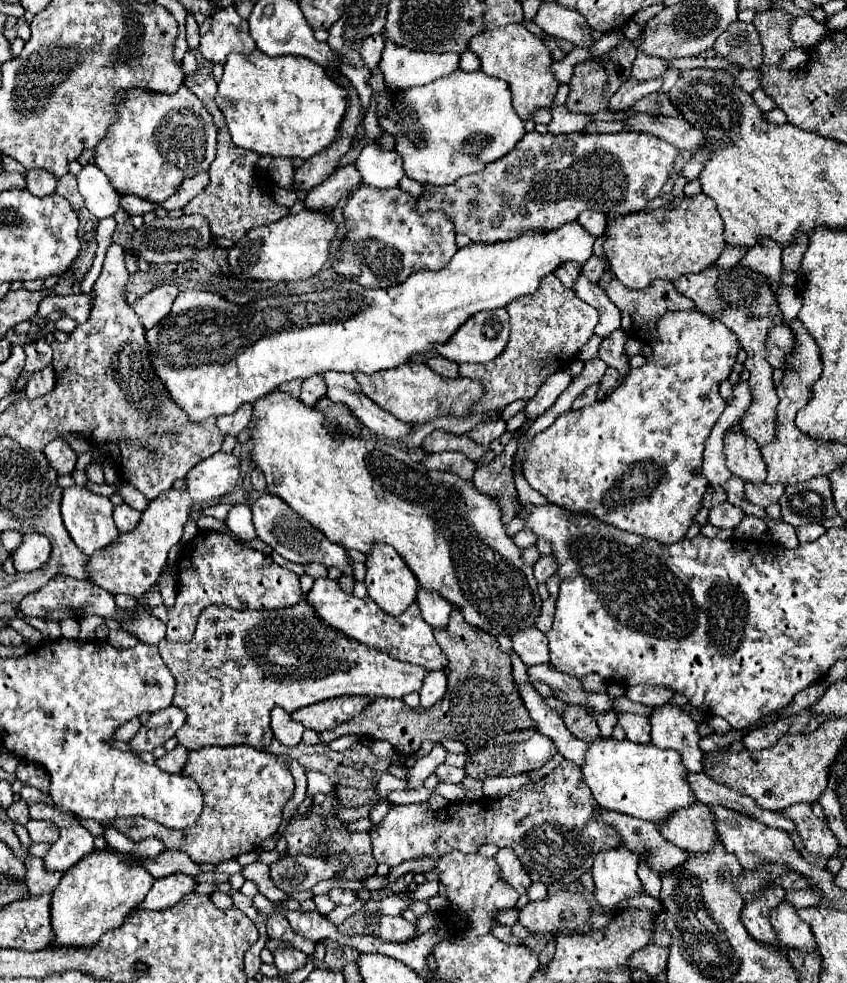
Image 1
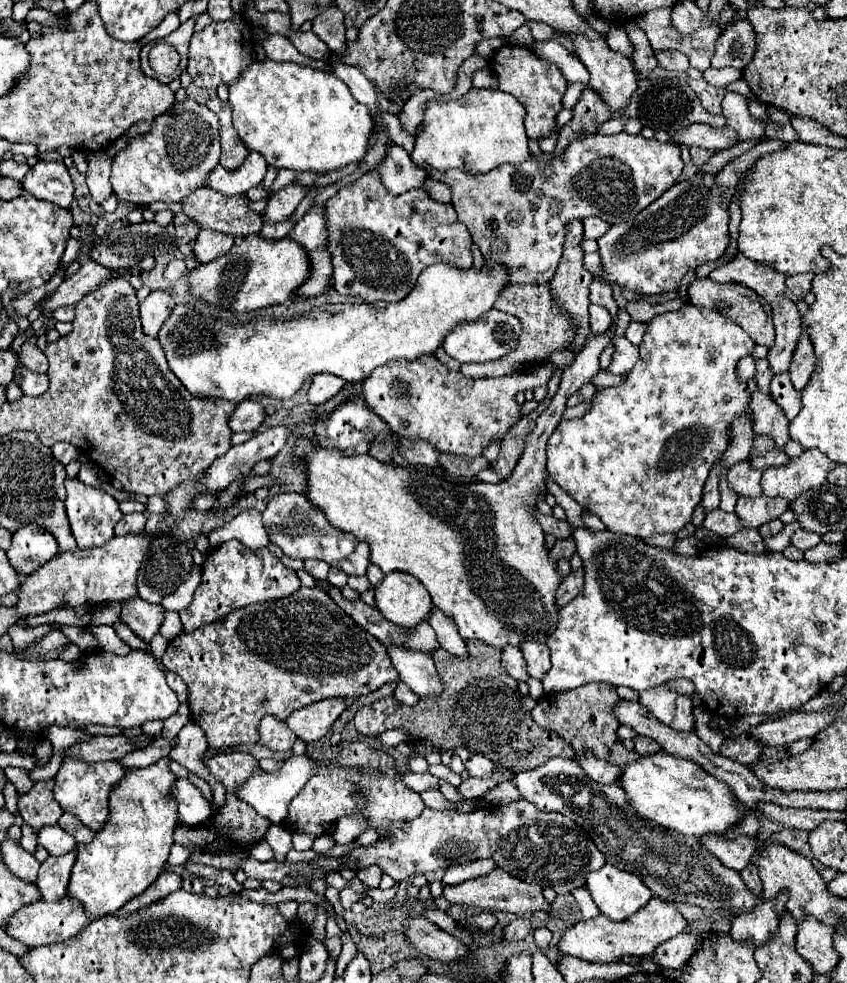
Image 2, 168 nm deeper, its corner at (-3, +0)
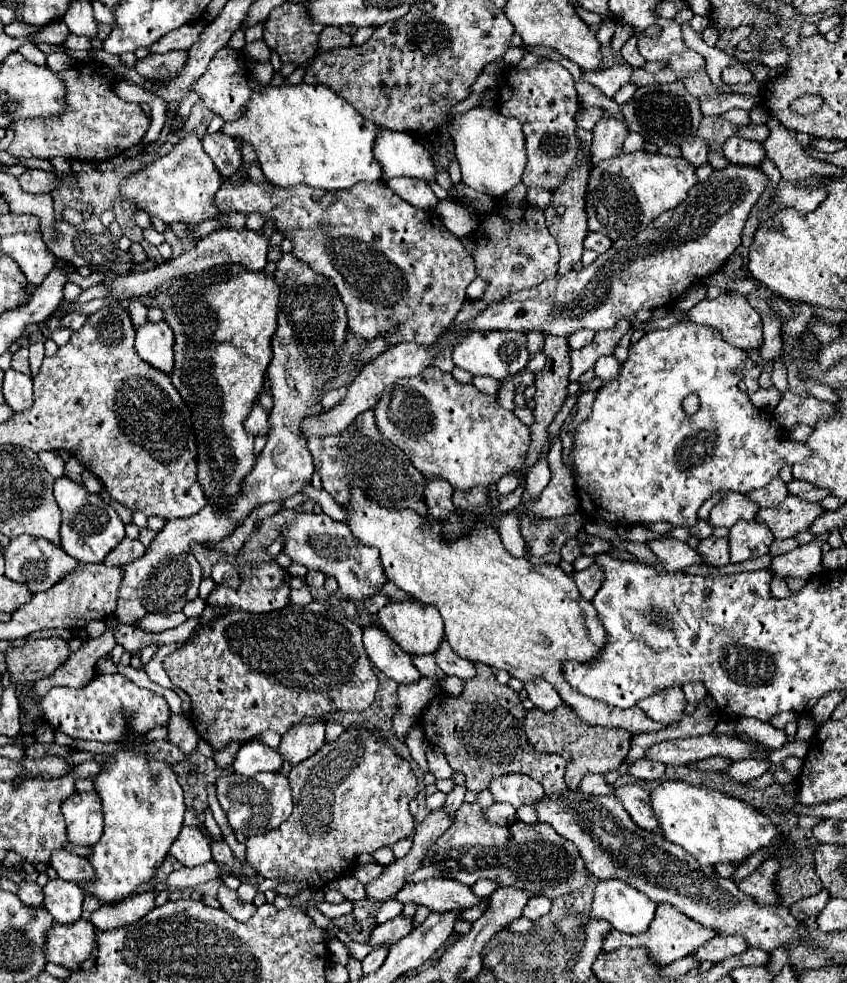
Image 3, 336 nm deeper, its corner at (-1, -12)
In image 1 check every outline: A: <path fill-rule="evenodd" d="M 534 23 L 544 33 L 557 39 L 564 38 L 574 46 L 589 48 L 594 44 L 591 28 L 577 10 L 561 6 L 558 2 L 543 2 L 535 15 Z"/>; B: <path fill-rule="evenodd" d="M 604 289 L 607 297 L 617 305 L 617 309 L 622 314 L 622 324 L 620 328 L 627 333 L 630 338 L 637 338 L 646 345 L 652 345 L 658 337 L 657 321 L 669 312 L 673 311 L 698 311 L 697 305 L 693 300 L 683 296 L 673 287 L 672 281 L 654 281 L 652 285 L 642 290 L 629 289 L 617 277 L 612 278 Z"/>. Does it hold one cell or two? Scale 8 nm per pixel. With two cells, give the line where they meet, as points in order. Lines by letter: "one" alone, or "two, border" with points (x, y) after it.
A: one
B: one

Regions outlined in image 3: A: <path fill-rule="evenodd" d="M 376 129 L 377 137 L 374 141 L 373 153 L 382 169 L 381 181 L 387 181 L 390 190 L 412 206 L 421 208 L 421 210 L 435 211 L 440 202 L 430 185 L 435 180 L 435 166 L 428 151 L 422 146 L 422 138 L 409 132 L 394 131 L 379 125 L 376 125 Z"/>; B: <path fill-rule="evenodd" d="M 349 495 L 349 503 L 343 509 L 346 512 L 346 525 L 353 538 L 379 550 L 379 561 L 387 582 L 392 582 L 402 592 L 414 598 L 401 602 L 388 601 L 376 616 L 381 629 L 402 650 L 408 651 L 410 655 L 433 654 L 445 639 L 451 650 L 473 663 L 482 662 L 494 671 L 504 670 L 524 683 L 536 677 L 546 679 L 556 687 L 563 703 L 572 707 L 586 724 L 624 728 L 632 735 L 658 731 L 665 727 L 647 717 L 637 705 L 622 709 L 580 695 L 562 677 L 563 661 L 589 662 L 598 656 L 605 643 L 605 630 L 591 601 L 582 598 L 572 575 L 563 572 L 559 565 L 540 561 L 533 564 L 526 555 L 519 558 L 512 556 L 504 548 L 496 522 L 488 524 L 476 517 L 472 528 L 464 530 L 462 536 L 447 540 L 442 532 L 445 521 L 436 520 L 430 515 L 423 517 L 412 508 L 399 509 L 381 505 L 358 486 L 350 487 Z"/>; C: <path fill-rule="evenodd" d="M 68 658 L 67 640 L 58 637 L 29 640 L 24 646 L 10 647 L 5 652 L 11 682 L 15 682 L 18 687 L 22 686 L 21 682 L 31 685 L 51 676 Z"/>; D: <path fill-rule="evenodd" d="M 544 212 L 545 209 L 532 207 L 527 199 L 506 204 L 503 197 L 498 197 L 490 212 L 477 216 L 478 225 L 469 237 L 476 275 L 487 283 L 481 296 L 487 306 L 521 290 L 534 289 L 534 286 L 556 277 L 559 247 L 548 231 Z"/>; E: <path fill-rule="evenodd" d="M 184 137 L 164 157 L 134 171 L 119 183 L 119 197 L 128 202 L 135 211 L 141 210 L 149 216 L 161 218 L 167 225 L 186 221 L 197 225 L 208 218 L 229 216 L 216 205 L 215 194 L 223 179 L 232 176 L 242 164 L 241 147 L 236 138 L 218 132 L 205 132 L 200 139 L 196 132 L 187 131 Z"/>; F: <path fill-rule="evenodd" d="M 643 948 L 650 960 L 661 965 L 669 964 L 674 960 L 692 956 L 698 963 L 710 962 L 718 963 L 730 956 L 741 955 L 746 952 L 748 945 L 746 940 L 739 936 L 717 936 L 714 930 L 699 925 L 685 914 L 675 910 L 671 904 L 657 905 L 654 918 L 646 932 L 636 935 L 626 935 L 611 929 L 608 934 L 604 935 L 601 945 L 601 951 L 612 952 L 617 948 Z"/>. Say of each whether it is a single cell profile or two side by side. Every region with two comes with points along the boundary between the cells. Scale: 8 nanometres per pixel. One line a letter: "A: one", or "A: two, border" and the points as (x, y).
A: two, border (387, 181), (392, 177), (403, 175), (420, 177), (429, 184)
B: two, border (414, 600), (431, 603), (436, 608), (442, 620), (445, 638)
C: one
D: one
E: two, border (201, 139), (203, 149), (223, 178)
F: two, border (716, 936), (714, 935), (694, 949), (689, 955)

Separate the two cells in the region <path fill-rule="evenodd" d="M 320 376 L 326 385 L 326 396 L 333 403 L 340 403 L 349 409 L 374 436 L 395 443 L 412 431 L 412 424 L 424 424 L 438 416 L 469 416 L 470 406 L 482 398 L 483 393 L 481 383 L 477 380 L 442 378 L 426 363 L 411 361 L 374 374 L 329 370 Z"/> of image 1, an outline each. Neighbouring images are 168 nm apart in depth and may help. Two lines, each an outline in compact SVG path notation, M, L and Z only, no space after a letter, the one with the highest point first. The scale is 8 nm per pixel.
M411 361L374 374L353 373L353 376L365 396L397 420L410 424L424 424L438 416L467 417L470 415L470 406L482 398L483 393L481 383L477 380L462 377L442 378L426 363Z
M329 370L320 376L326 385L326 396L333 403L340 403L349 409L374 436L397 443L412 431L412 424L397 420L365 396L353 373Z

